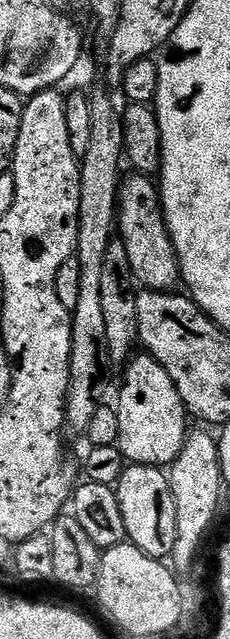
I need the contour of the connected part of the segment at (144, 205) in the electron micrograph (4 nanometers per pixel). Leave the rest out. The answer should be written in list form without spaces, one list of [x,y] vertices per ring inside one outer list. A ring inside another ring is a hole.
[[[125,175],[119,187],[118,240],[124,244],[132,279],[141,289],[168,292],[181,283],[180,263],[164,221],[160,189],[151,176]],[[141,284],[141,285],[140,285]]]

